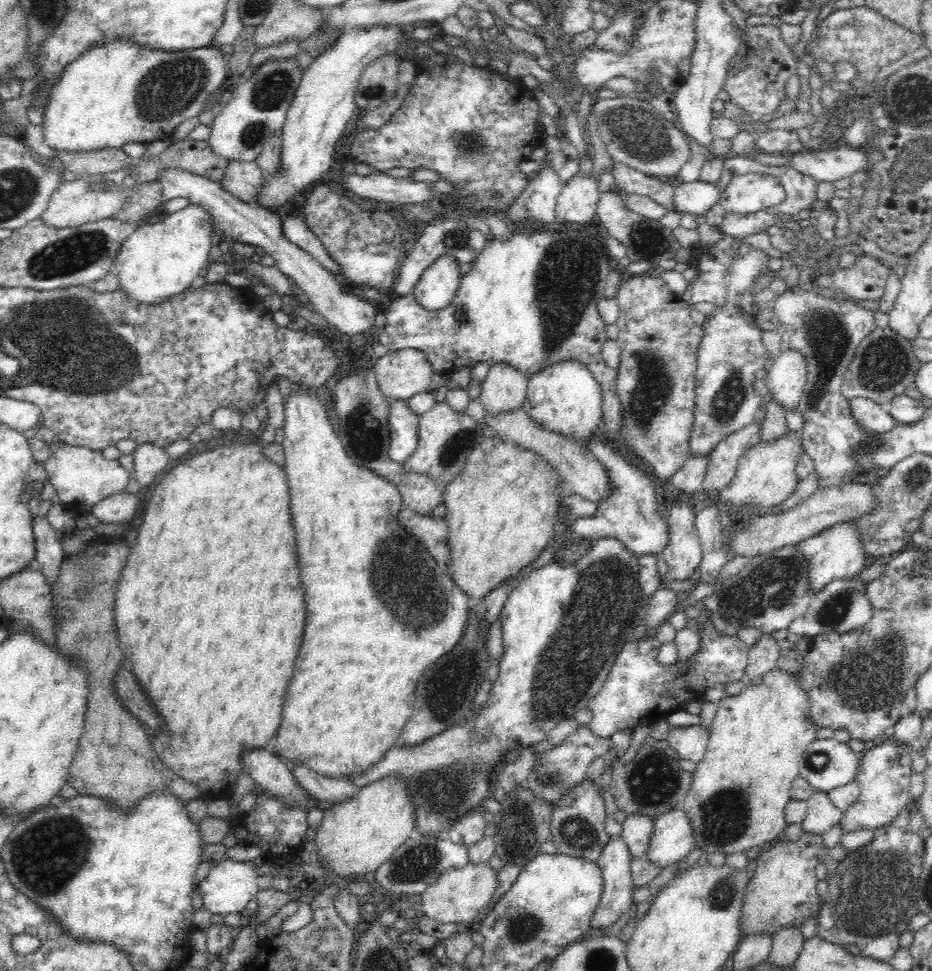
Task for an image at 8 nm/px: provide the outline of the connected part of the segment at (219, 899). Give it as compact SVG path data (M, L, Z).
M226 858L212 864L208 876L199 883L205 906L212 914L230 914L242 912L260 890L257 871L248 862Z

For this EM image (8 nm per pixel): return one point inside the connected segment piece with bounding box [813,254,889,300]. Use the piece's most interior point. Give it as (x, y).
(866, 280)

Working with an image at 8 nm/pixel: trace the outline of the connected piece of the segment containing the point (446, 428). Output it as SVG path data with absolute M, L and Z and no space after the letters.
M444 400L419 416L418 446L416 452L403 462L404 468L431 476L436 484L445 487L464 468L467 458L477 444L485 439L484 423L463 412L456 412Z

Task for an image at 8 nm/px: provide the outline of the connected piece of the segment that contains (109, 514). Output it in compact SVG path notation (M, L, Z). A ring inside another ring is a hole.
M120 491L92 504L92 513L102 523L127 522L136 514L136 496L127 491Z

